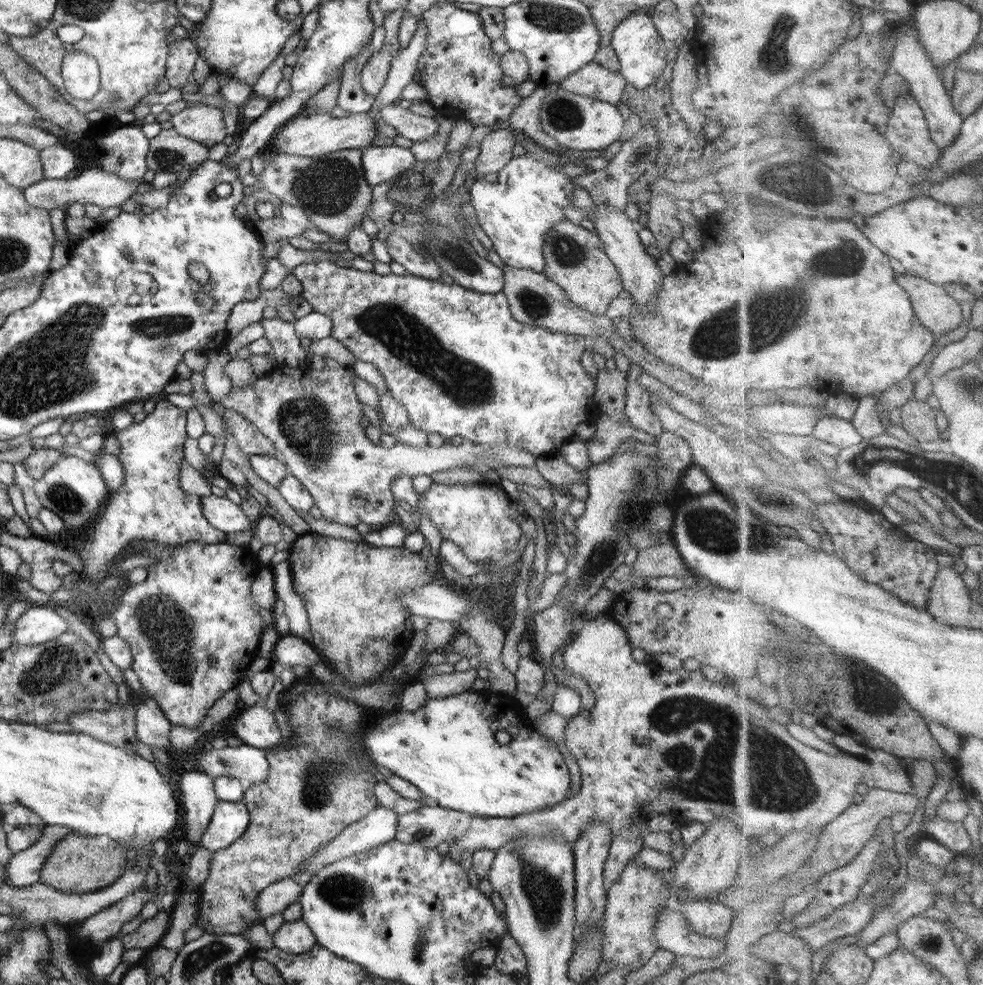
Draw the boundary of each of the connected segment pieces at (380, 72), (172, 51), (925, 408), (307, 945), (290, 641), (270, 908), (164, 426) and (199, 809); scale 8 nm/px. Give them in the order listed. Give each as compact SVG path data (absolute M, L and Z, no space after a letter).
M385 47L370 56L370 60L361 70L361 85L368 94L373 97L378 96L386 82L388 73L391 72L392 60L392 54Z
M178 38L176 42L170 43L168 48L168 60L165 70L165 77L172 88L185 90L188 85L188 78L192 76L194 63L198 55L198 47L194 41Z
M913 400L903 409L901 425L915 439L932 443L942 438L938 428L938 414L926 401Z
M302 919L286 921L273 935L275 948L290 954L300 954L310 951L316 944L316 938Z
M291 634L285 637L279 637L276 641L273 651L276 662L283 665L284 668L296 666L306 666L310 668L320 662L324 662L322 657L315 651L315 648L305 641L303 637L295 637Z
M284 878L278 882L270 883L270 886L256 898L256 911L259 918L264 921L270 915L282 913L290 904L299 902L304 888L296 881L296 878Z
M166 400L156 403L156 409L147 418L124 429L124 431L113 431L113 435L120 444L119 460L125 469L124 484L118 490L110 490L105 506L101 508L98 518L90 527L84 530L84 538L72 546L77 552L80 560L86 565L86 572L92 580L102 580L110 576L110 568L118 556L125 559L128 550L135 548L139 550L142 541L154 541L161 545L181 545L197 540L204 544L218 544L225 541L226 533L213 528L202 514L200 497L196 494L186 493L180 487L180 464L184 461L184 442L187 439L187 414L175 404Z
M198 769L186 771L180 776L178 788L182 794L181 814L186 820L183 836L191 847L197 847L220 801L214 790L213 778Z

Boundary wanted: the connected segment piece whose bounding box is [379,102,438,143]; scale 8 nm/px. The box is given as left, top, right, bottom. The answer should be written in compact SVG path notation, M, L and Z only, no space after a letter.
M396 104L379 106L380 121L396 128L398 135L417 143L437 135L438 123L433 117L412 113Z

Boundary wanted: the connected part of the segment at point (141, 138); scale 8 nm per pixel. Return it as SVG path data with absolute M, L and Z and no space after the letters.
M140 123L122 125L114 132L96 128L89 137L99 146L99 166L106 172L113 172L124 180L143 180L146 174L146 157L149 153L149 138L143 133Z

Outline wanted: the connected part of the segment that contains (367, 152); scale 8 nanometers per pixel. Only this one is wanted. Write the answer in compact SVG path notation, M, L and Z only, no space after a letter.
M370 146L362 151L362 170L366 183L374 187L411 169L417 158L409 148Z

